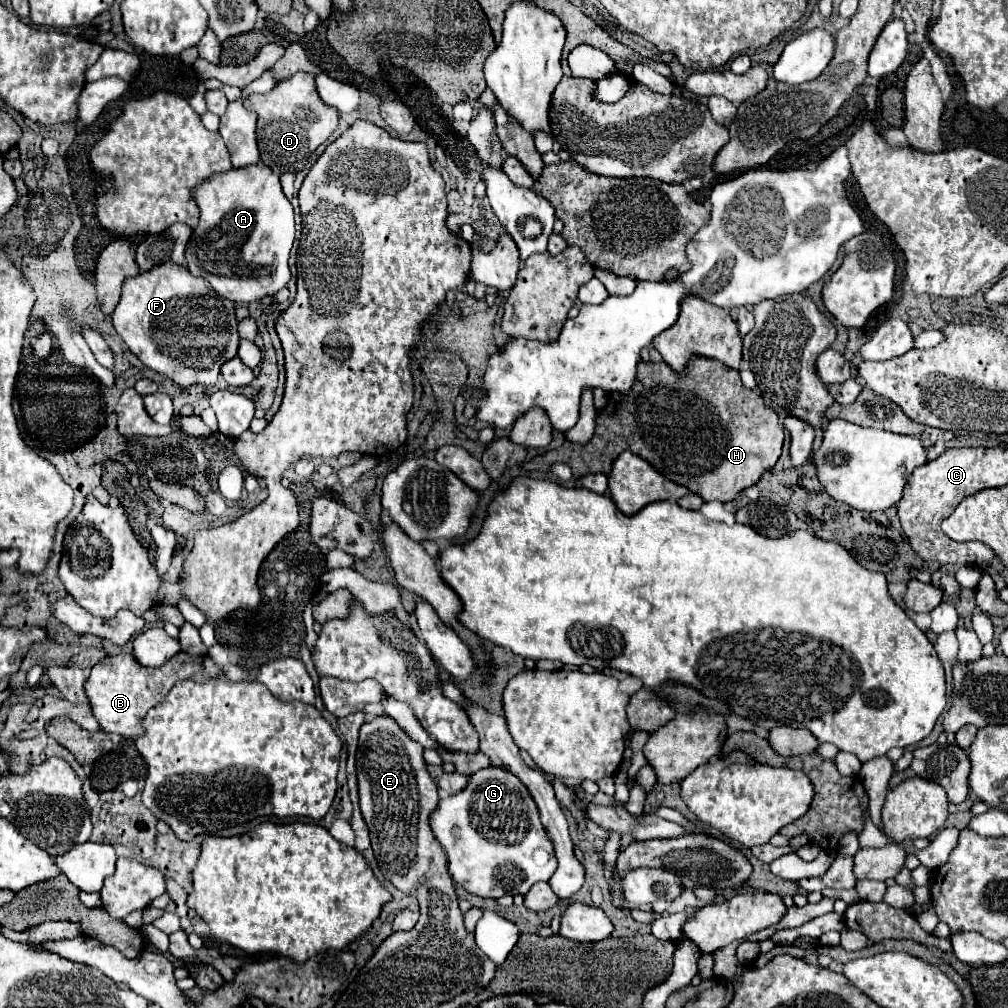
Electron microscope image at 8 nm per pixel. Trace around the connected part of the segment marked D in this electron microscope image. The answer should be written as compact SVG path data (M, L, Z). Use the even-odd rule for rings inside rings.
M296 73L280 81L270 93L250 95L244 101L244 107L258 115L258 149L264 155L268 153L268 167L276 175L286 171L298 173L304 169L316 147L322 145L338 125L338 111L334 107L326 107L326 103L318 97L312 73Z

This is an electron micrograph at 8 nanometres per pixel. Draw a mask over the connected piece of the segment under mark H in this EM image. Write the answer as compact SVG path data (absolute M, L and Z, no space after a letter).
M696 357L690 361L684 375L674 373L664 361L662 363L638 363L638 377L634 389L626 395L610 393L608 403L596 415L596 431L594 437L586 445L564 443L556 451L544 451L530 459L526 459L526 471L550 471L554 463L566 463L576 477L584 477L590 473L604 473L608 475L616 457L630 449L632 453L642 455L654 469L658 469L666 479L688 487L692 493L700 495L704 501L734 501L734 497L758 483L758 479L770 471L780 453L784 443L784 431L778 425L778 415L762 405L762 397L758 389L746 389L740 381L738 371L730 371L726 365L714 359Z

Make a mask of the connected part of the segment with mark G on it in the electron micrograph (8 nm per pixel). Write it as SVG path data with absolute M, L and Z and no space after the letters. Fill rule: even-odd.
M480 769L470 777L462 793L440 801L430 823L448 855L452 879L472 895L490 899L524 895L534 883L550 881L558 867L554 847L542 831L534 799L518 777L508 771Z

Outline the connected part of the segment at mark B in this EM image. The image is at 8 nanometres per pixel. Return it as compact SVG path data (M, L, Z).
M184 651L176 653L166 665L158 669L146 669L134 661L130 653L120 655L108 655L100 663L96 663L90 671L90 677L86 681L86 693L90 697L90 705L94 711L94 717L98 719L100 727L106 733L120 733L124 737L140 737L144 733L142 719L146 717L148 709L164 701L168 691L182 679L200 681L204 671L204 659L192 657Z

